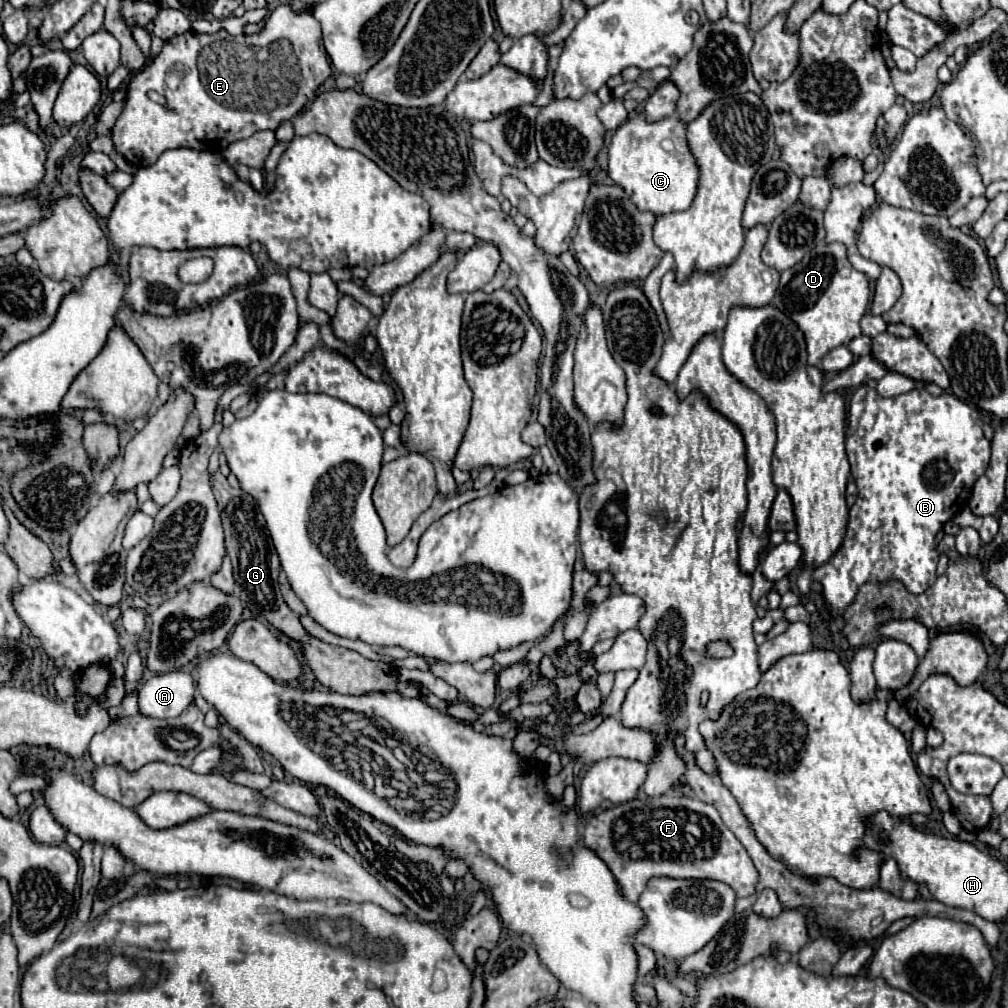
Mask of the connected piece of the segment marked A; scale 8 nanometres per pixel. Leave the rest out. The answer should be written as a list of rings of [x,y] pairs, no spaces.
[[[189,672],[153,676],[139,690],[141,714],[153,718],[175,718],[195,698],[195,678]]]

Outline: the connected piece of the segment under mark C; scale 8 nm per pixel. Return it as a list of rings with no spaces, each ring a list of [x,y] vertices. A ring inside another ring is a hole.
[[[643,112],[627,118],[627,122],[617,128],[609,146],[609,178],[625,190],[639,212],[663,216],[687,210],[697,192],[699,166],[689,150],[683,122],[679,122],[677,116],[647,122]]]

